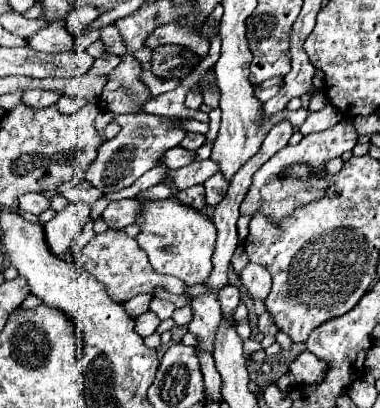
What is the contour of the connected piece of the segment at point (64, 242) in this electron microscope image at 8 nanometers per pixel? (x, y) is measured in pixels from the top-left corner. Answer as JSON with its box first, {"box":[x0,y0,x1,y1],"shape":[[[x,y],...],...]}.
{"box":[44,204,90,254],"shape":[[[68,204],[64,210],[56,212],[56,216],[44,224],[44,234],[50,250],[54,254],[64,254],[74,238],[80,234],[84,224],[90,218],[90,206],[88,204]]]}

